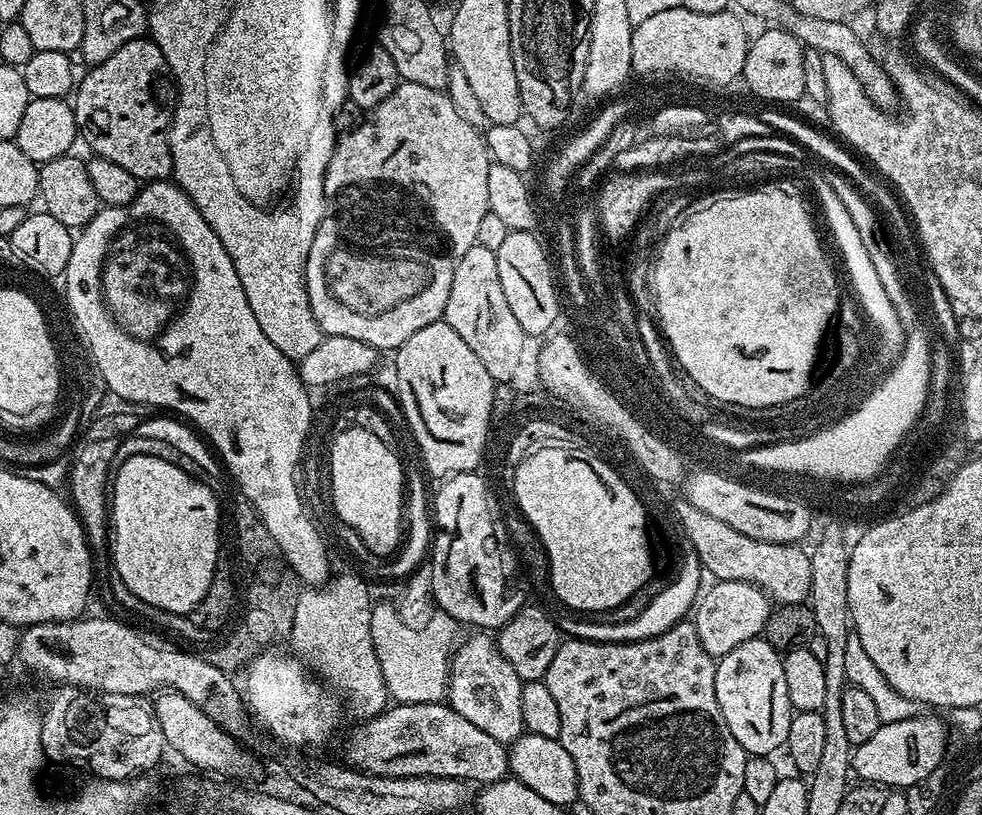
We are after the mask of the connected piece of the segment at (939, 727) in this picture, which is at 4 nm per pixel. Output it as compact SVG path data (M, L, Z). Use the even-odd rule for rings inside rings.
M917 714L902 721L881 723L868 741L855 745L852 753L855 779L866 784L879 784L889 790L907 790L941 767L945 763L944 751L948 748L950 728L936 717L939 715L928 715L932 716Z

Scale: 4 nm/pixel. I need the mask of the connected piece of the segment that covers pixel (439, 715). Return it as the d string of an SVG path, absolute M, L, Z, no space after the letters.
M447 702L435 704L393 703L391 707L363 721L364 724L348 740L344 756L351 767L375 776L445 776L466 780L476 786L496 784L509 775L508 748L498 738L490 738L486 730L478 730L474 722L462 718Z

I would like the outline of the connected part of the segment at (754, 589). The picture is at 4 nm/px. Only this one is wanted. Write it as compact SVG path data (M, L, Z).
M716 580L712 585L713 588L708 593L705 591L695 605L694 623L702 646L706 646L712 657L719 658L730 654L734 646L757 639L763 633L774 604L763 589L750 582Z

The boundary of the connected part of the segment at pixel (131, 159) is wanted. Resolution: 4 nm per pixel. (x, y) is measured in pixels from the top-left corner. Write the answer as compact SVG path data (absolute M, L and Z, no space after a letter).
M151 38L126 42L122 50L114 50L106 62L91 65L83 75L74 88L79 139L85 140L95 155L110 158L138 181L168 180L172 176L168 127L172 125L174 92L169 81L160 77L169 75L162 50Z

